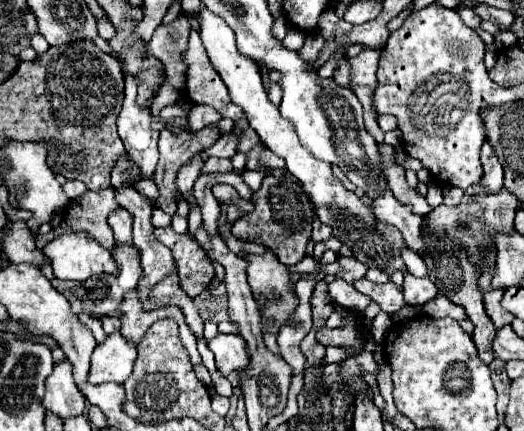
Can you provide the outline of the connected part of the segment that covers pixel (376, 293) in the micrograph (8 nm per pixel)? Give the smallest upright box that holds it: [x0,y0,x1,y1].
[355,277,405,315]

